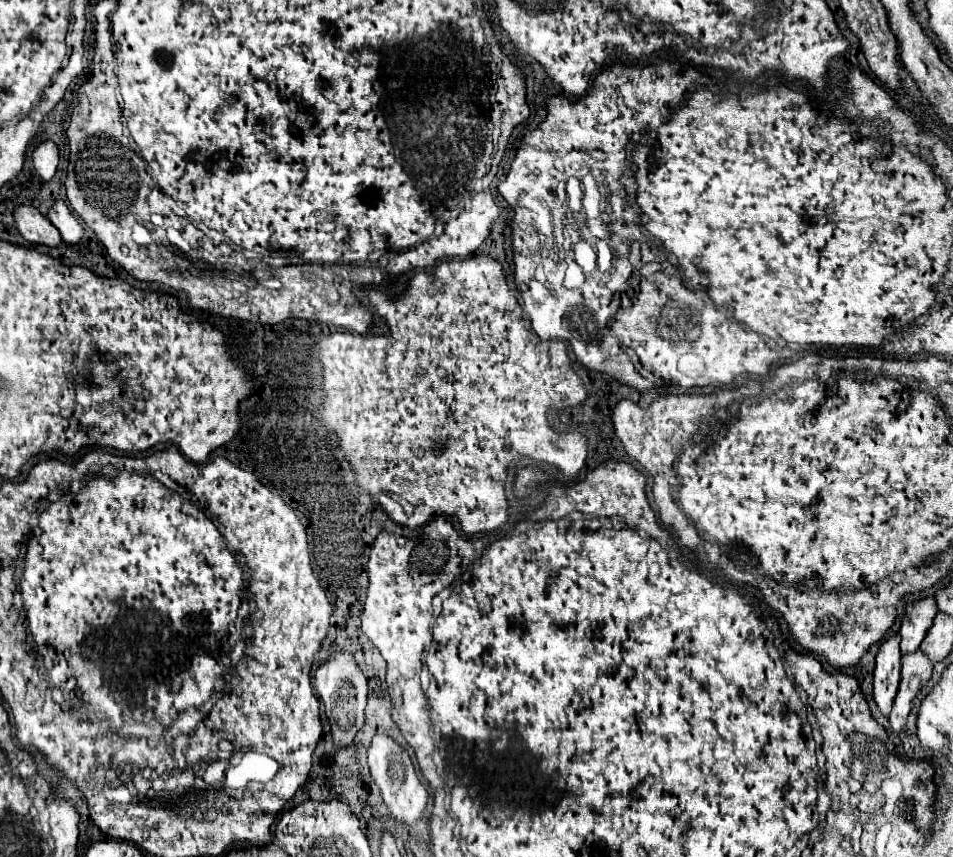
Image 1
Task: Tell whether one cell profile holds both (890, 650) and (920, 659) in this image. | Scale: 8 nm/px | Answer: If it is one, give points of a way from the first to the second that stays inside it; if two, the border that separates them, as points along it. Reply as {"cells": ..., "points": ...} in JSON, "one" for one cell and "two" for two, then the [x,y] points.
{"cells":"two","points":[[888,718],[890,717],[890,712],[892,711],[896,699],[896,694],[898,693],[898,688],[900,685],[901,659],[903,655]]}

